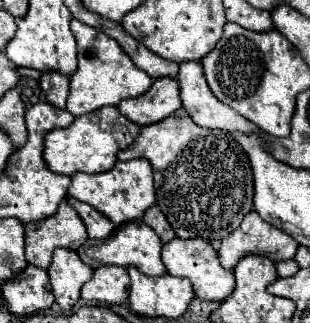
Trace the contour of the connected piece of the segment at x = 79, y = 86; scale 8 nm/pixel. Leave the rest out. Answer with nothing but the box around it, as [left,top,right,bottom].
[66,18,152,116]

